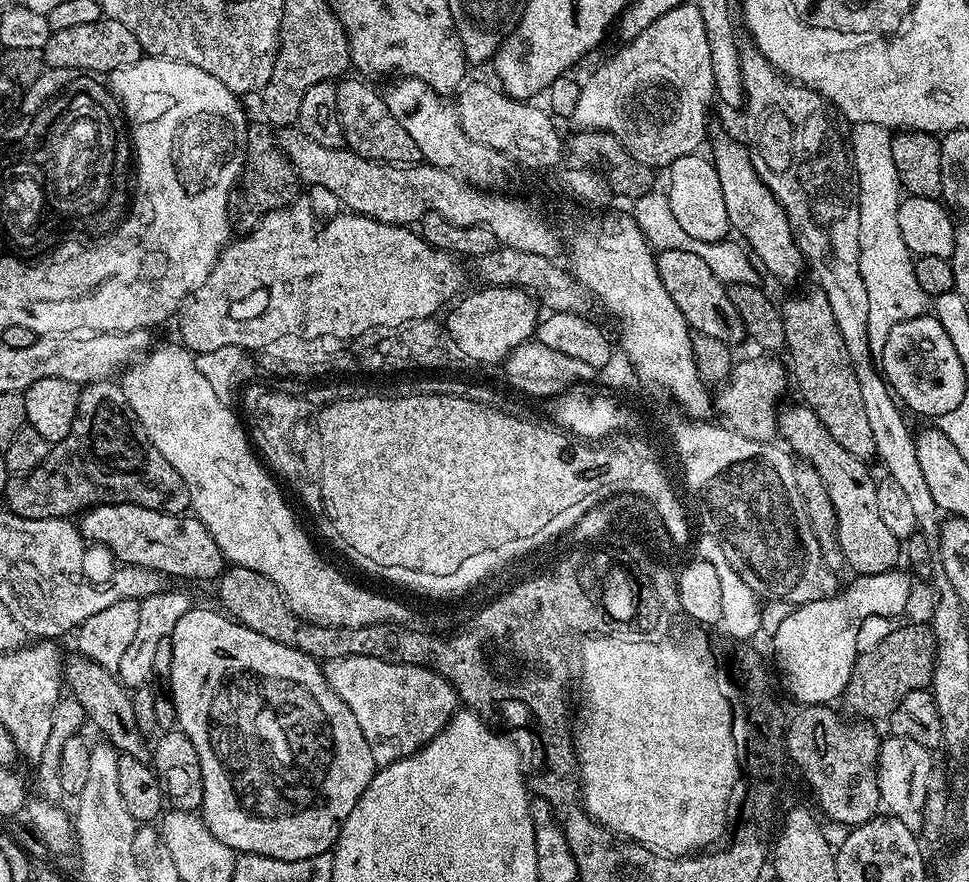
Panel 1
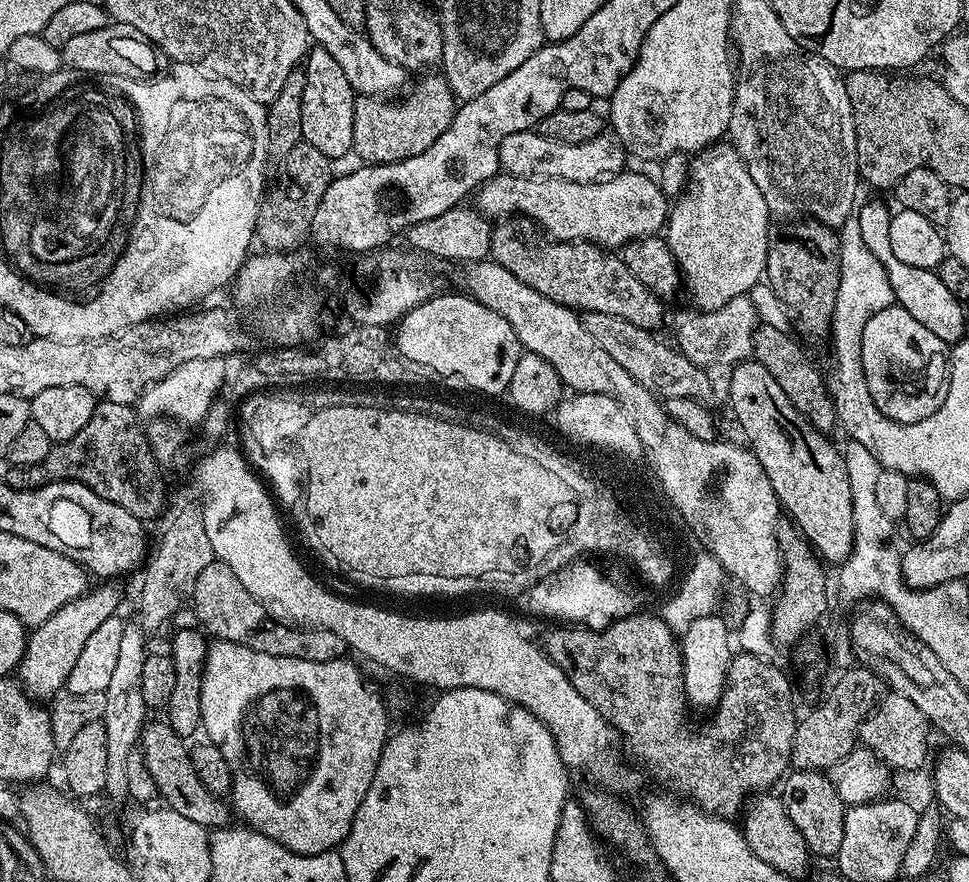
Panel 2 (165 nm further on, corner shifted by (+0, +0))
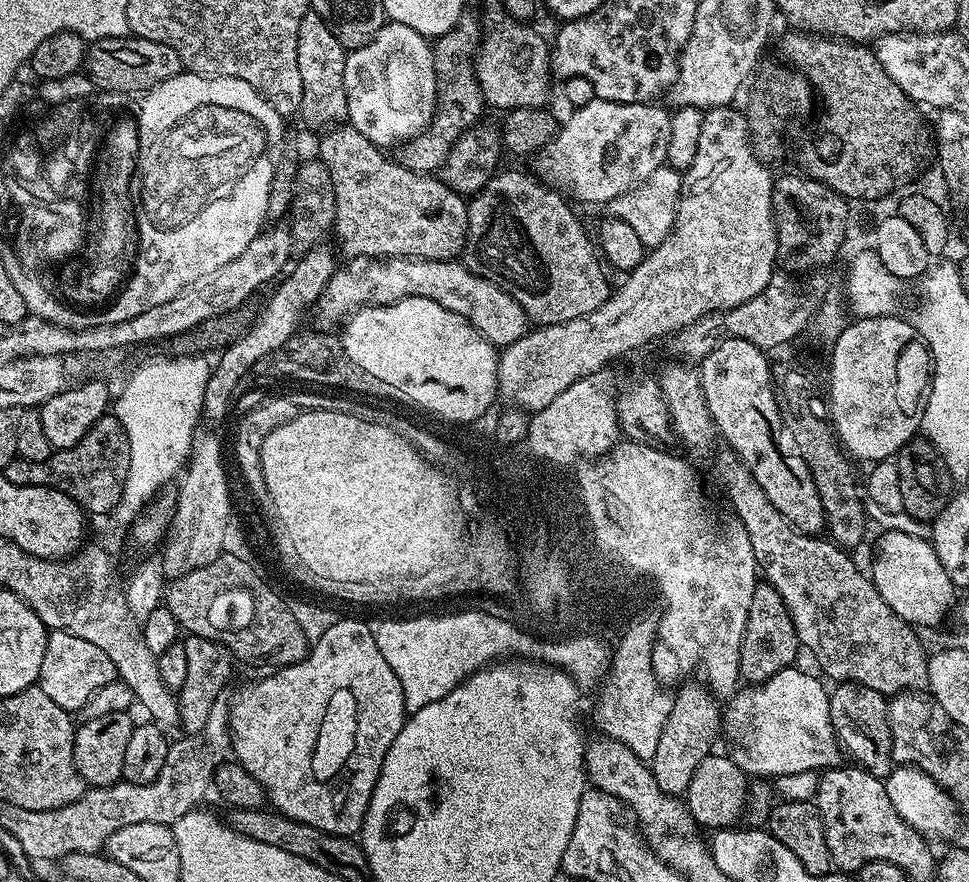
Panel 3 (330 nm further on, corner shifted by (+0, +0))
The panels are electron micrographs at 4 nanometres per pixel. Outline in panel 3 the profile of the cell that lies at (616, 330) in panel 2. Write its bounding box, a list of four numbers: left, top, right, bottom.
[715,450,929,694]

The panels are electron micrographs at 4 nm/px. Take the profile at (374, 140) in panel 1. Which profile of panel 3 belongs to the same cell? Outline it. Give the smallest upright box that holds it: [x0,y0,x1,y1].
[398,10,486,174]

